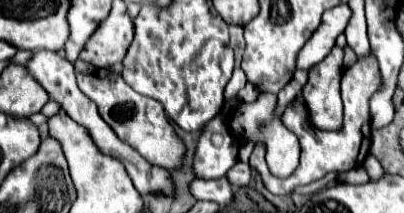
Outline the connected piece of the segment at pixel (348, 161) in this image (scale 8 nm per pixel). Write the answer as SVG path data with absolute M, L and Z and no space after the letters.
M368 55L358 59L350 69L346 69L342 73L342 101L344 101L344 123L340 131L320 131L310 123L308 111L306 111L306 103L302 99L298 99L300 103L290 109L290 105L286 107L284 115L282 115L282 123L296 133L296 137L300 139L300 147L302 147L302 155L300 155L300 165L296 169L294 175L280 179L274 177L264 161L264 145L256 145L252 155L250 155L250 165L254 165L262 177L264 187L274 193L274 195L288 195L294 187L298 185L308 185L316 179L322 179L326 173L342 173L342 171L350 171L358 165L364 163L366 155L370 153L370 111L368 111L368 101L370 97L376 93L376 89L380 89L380 73L378 73L378 65L376 65L376 57Z

